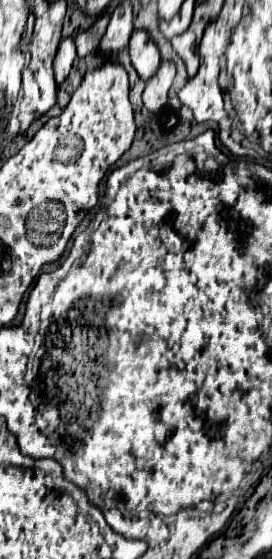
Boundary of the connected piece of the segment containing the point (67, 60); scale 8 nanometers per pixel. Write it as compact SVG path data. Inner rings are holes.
M63 39L61 45L59 45L55 63L53 63L55 79L57 79L59 85L67 79L67 75L69 75L69 71L71 71L71 65L73 65L73 59L75 59L75 57L77 57L77 51L75 51L73 39Z

